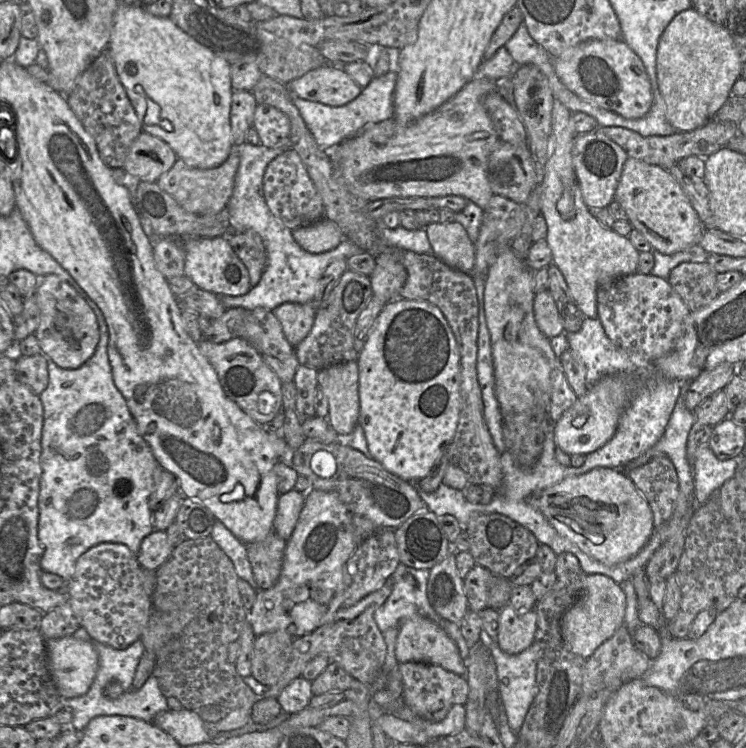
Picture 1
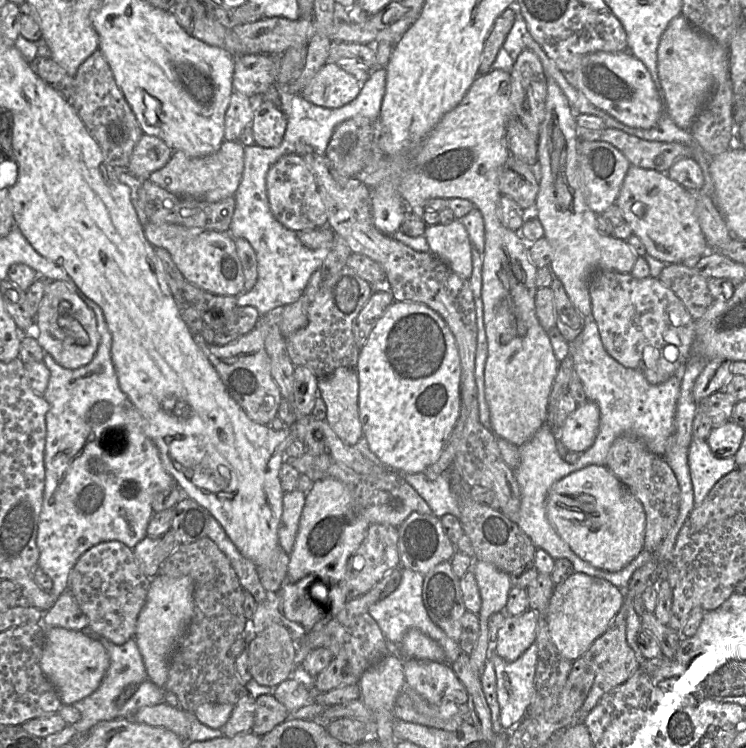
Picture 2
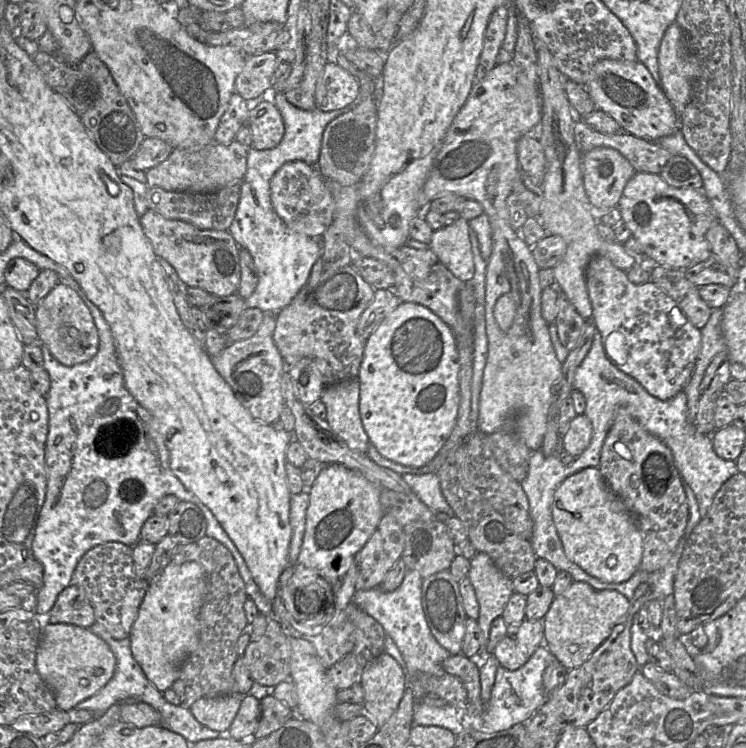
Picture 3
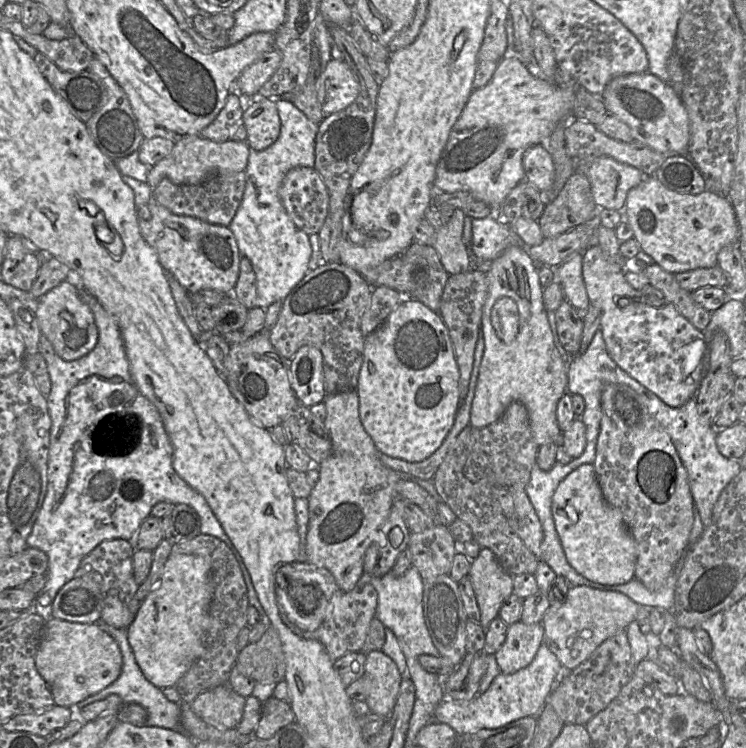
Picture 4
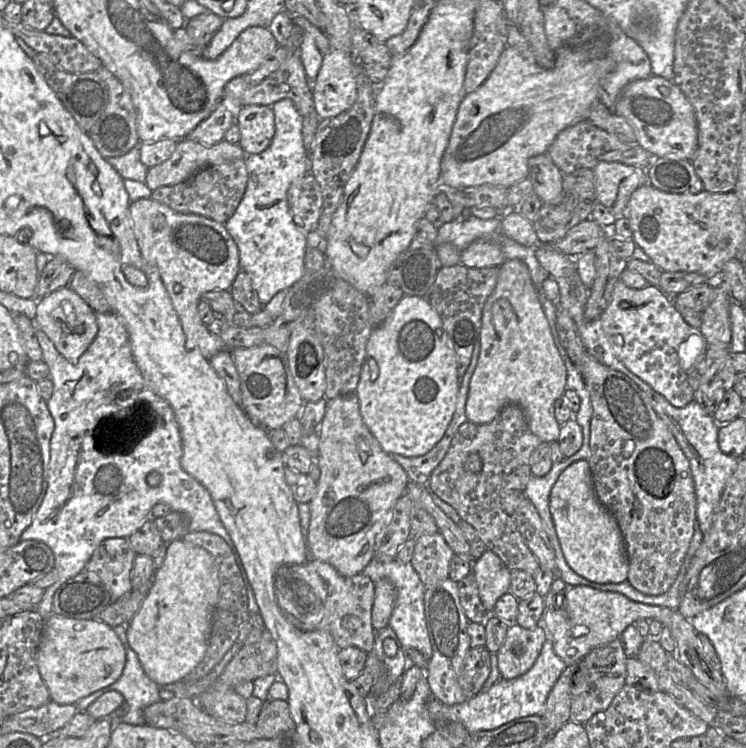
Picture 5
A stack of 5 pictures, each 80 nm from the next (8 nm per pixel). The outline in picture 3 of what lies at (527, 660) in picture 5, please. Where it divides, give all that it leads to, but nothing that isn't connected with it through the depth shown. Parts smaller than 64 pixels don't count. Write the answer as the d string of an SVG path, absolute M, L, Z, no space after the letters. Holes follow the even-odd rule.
M524 619L507 626L504 637L496 646L493 655L500 666L514 671L522 667L544 644L544 624L542 620Z

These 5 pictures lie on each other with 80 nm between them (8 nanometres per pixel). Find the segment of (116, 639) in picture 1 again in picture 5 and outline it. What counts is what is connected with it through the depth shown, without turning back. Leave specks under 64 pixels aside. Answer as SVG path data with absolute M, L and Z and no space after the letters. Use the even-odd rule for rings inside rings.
M108 538L94 551L85 569L99 576L114 602L132 591L131 572L135 556L136 553L127 538Z

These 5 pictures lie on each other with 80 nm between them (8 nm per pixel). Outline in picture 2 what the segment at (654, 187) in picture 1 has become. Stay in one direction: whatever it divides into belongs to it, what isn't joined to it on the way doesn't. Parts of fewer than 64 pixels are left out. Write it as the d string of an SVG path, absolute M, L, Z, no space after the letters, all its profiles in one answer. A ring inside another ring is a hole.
M630 165L616 204L622 212L625 222L631 228L632 234L636 235L644 244L646 254L657 260L669 264L692 262L710 250L696 215L694 192L683 188L670 179L666 173Z

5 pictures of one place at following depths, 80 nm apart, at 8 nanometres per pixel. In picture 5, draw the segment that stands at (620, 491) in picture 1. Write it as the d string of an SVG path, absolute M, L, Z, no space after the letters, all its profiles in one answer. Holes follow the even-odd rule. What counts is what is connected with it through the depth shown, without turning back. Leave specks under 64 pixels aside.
M578 461L562 473L551 491L550 511L564 557L574 572L599 584L627 581L625 541L616 518L597 498L589 461Z

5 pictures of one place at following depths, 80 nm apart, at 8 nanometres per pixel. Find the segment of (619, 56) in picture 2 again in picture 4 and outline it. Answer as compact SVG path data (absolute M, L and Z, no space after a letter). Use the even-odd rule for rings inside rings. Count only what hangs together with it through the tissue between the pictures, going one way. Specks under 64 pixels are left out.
M644 72L613 78L600 96L609 114L627 124L634 140L663 155L688 153L690 124L680 95L670 83Z

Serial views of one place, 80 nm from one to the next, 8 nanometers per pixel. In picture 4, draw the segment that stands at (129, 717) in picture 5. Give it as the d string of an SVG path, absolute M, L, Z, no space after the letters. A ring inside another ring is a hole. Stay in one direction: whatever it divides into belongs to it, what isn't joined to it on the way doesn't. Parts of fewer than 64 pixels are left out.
M101 620L98 621L98 626L103 631L111 635L117 642L122 654L122 671L118 679L111 685L109 685L102 691L79 702L75 706L75 713L77 713L77 711L80 711L82 708L86 707L87 705L93 702L101 701L111 694L116 694L121 698L124 705L139 704L140 706L145 708L148 715L148 718L144 724L145 726L162 727L165 729L170 729L172 731L182 731L180 723L180 715L181 715L180 704L176 704L174 702L167 700L166 697L163 695L162 690L154 686L151 682L149 682L145 678L135 660L134 653L129 645L127 637L127 629L120 629L113 627L111 625L108 625L107 623L104 623Z

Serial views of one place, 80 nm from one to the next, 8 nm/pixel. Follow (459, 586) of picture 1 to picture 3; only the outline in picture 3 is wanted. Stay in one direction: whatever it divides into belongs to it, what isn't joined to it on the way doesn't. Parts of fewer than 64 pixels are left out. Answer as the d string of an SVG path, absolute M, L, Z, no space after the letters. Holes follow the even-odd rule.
M443 570L423 580L422 608L432 635L451 655L461 654L467 615L462 605L459 583Z

